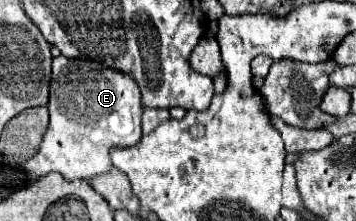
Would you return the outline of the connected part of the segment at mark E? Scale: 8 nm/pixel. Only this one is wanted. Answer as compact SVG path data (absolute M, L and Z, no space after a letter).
M64 55L56 57L52 63L48 103L50 125L38 153L24 163L24 169L28 169L32 179L56 171L70 181L90 179L98 173L110 171L110 147L130 147L142 137L140 99L140 87L132 75L86 59L70 59Z

